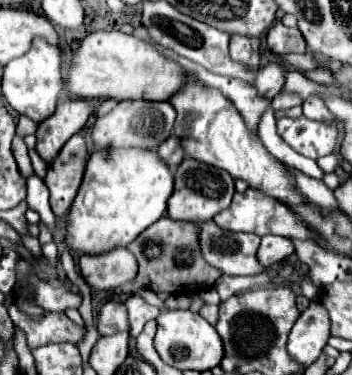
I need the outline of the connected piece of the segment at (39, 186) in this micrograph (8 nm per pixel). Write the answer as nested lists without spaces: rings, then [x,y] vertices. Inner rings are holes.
[[[36,175],[28,177],[28,207],[40,213],[40,219],[52,229],[54,227],[54,213],[48,203],[48,189],[44,181]]]

